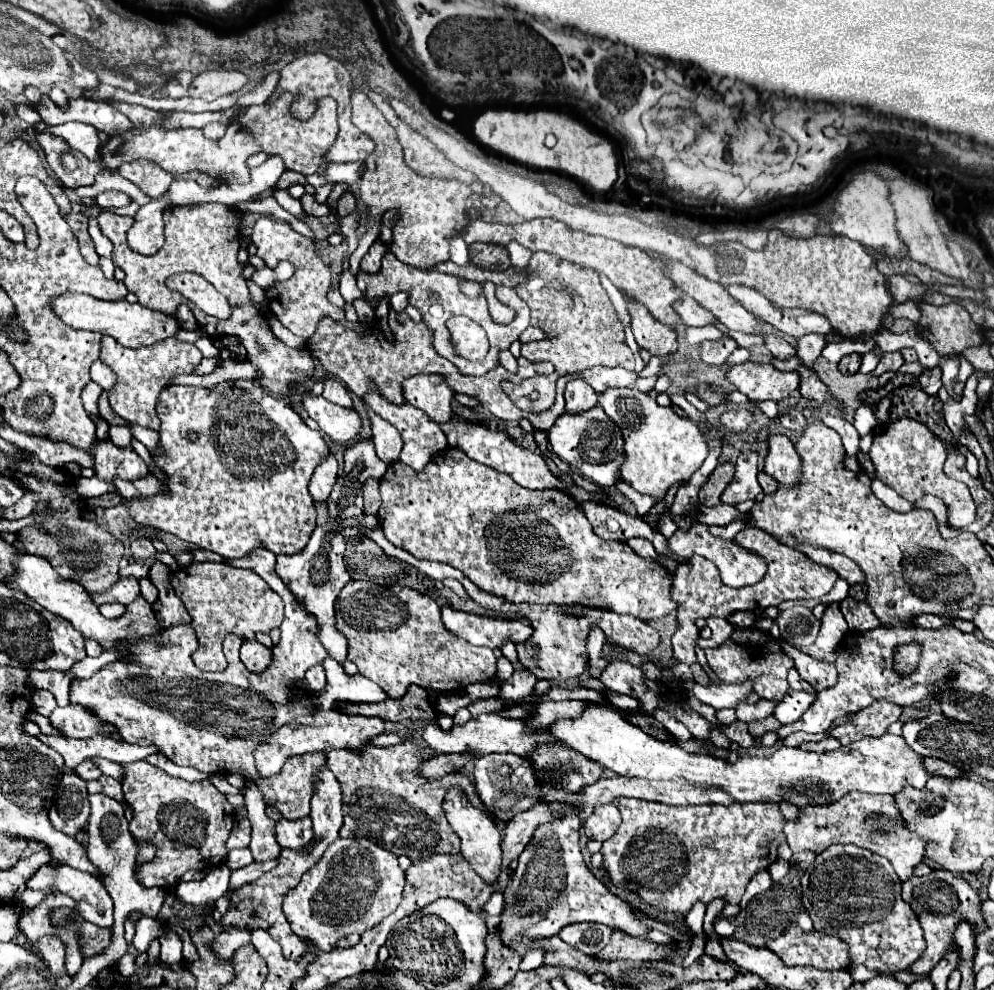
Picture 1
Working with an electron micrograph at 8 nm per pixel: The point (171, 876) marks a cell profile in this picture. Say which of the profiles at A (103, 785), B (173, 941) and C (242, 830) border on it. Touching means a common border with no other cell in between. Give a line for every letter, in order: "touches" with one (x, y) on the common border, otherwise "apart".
A: touches (122, 790)
B: apart
C: touches (229, 835)

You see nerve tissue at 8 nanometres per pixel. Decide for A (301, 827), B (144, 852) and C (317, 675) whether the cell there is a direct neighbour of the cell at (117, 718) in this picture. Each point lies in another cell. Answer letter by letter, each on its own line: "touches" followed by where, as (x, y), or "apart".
A: touches (295, 819)
B: apart
C: touches (311, 667)

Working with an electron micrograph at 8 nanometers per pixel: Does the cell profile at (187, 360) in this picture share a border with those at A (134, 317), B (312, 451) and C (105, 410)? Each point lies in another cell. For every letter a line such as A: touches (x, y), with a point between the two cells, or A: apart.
A: touches (137, 347)
B: touches (155, 406)
C: touches (113, 409)

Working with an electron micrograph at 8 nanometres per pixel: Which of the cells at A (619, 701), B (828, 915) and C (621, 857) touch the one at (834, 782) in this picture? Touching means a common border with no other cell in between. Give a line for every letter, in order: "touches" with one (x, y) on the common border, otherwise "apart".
A: touches (610, 705)
B: apart
C: touches (757, 801)

